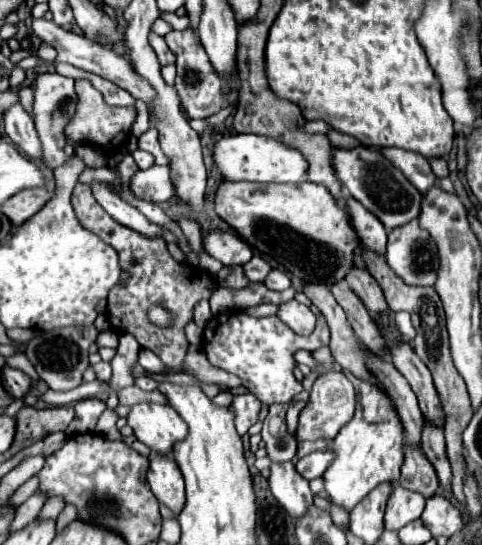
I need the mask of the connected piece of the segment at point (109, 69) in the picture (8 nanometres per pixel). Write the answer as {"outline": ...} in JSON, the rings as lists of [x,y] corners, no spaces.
{"outline":[[[34,19],[32,29],[34,29],[34,33],[36,33],[42,41],[50,43],[50,45],[58,51],[56,61],[66,61],[66,63],[72,63],[72,65],[78,67],[78,69],[84,69],[84,71],[94,73],[94,75],[100,75],[100,77],[104,77],[104,79],[108,79],[108,81],[112,81],[112,83],[116,83],[118,87],[126,89],[134,99],[144,101],[144,103],[148,105],[148,109],[152,109],[152,105],[154,105],[154,101],[156,101],[156,91],[154,91],[154,87],[152,87],[144,77],[140,77],[140,75],[136,73],[134,65],[132,65],[126,57],[114,53],[114,49],[104,49],[104,47],[100,47],[98,43],[92,43],[90,39],[86,39],[84,35],[74,33],[74,31],[68,31],[68,29],[62,29],[62,27],[58,27],[56,23],[46,21],[46,19]]]}

